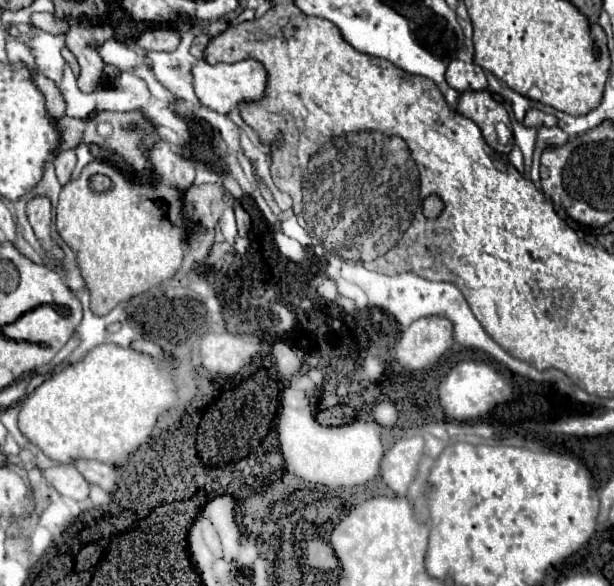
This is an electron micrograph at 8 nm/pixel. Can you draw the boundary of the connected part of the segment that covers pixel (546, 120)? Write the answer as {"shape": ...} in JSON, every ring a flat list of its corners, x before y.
{"shape":[[530,109,524,117,524,125,526,127,540,127,540,125,546,125,546,127,554,127,558,123,558,119,554,115,548,115,540,109]]}

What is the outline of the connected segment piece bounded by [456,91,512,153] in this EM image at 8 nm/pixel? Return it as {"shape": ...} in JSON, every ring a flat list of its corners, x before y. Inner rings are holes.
{"shape":[[464,91,464,93,460,93,456,111,462,113,464,117,472,119,480,127,486,143,496,153,510,153,512,151,512,143,498,145,498,141,496,141,494,125,502,121,510,127,510,117,508,117,508,111,498,101,494,101,488,91]]}

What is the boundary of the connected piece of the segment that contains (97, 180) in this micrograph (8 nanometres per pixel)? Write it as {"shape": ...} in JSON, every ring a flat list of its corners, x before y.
{"shape":[[92,175,90,177,90,187,98,193,106,193,112,187,112,181,106,175]]}

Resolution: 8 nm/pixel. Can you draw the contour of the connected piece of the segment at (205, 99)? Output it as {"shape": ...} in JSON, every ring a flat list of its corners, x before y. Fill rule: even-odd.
{"shape":[[200,59,194,67,194,89,198,99,202,101,204,107,216,111,216,113,230,113,232,109,238,109,240,103,256,103,264,97,266,85,268,85,268,73,264,65,256,59,242,59,238,63,218,63,210,65,204,59]]}

